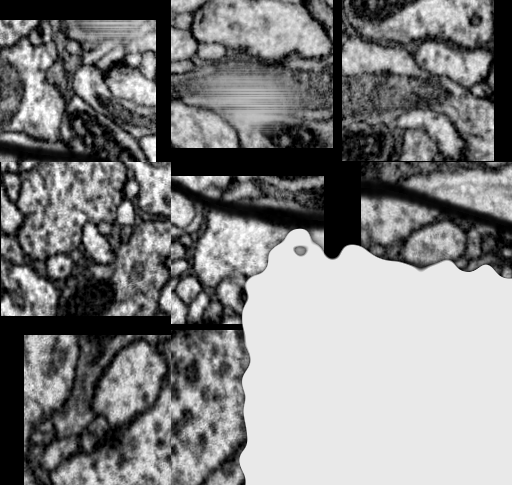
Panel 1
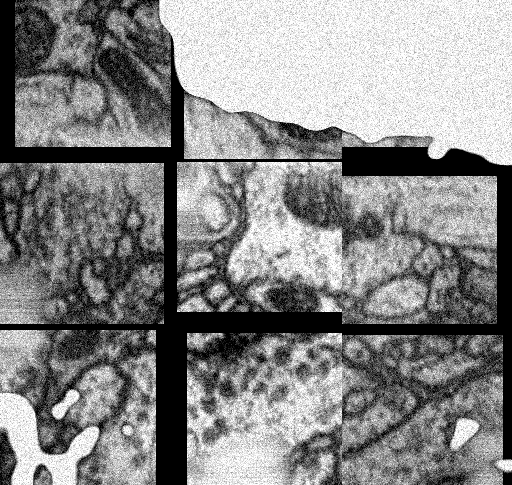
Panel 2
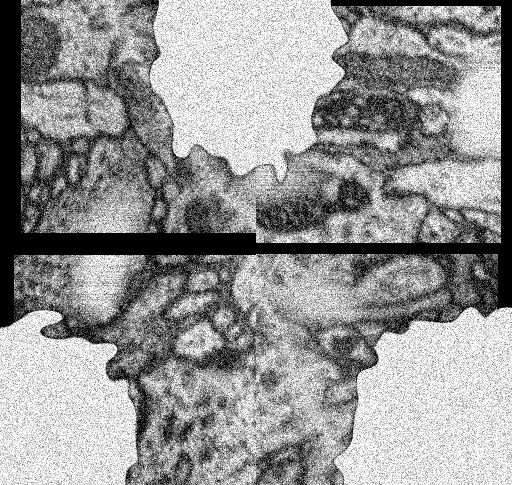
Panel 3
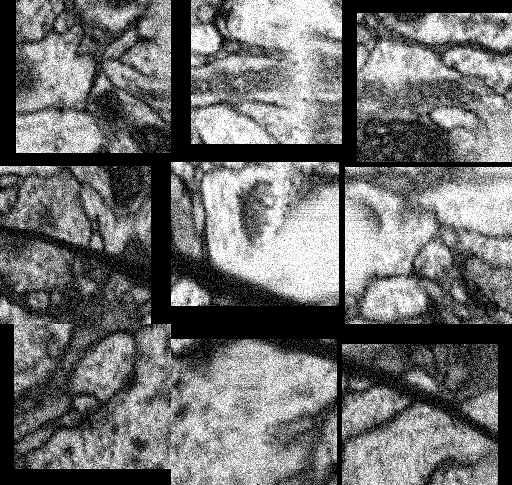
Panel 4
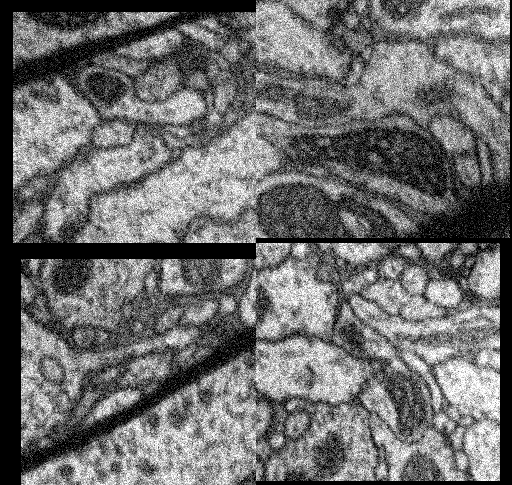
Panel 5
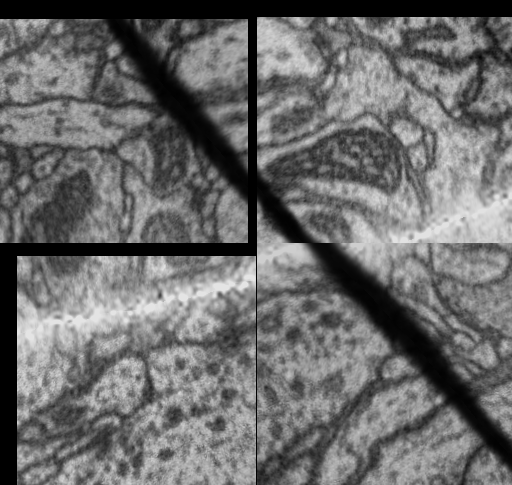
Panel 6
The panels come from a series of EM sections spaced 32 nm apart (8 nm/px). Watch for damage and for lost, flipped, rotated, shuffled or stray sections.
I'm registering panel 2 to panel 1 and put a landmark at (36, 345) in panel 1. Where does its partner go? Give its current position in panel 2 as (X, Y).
(4, 366)

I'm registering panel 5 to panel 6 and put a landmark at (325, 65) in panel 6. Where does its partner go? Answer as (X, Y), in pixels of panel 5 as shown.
(347, 66)

